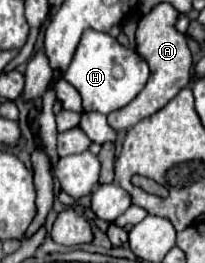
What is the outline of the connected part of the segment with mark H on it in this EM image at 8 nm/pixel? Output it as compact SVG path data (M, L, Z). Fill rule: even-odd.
M86 30L82 34L72 64L64 72L64 80L68 80L80 92L84 112L100 112L100 114L110 114L128 106L144 88L148 76L150 68L136 50L126 48L110 34L96 30Z

